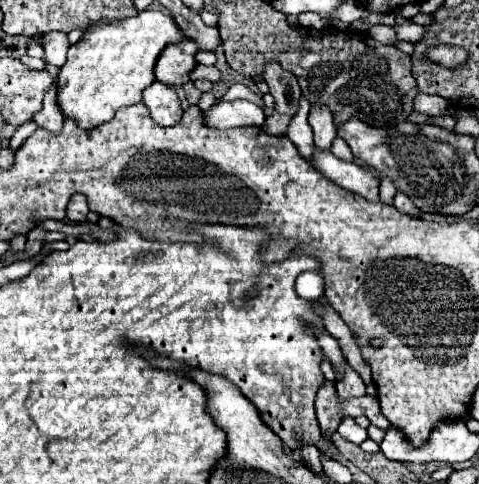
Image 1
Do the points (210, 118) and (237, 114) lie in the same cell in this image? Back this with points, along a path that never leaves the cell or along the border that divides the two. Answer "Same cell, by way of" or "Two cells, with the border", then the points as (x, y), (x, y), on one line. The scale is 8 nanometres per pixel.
Same cell, by way of (224, 115)

